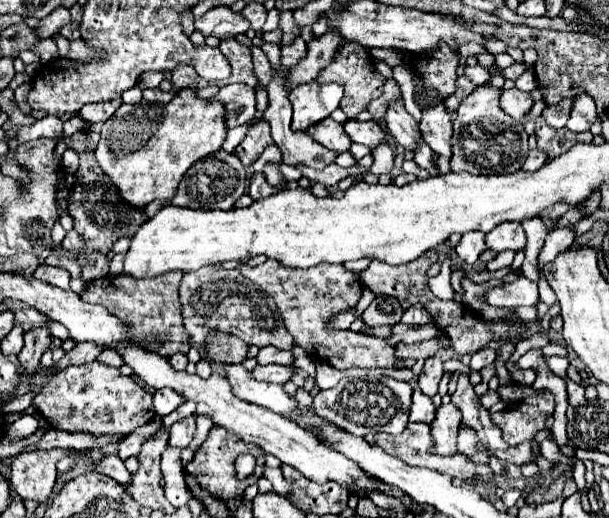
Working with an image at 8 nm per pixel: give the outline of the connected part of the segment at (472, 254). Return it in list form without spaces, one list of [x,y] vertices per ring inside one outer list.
[[[464,233],[462,239],[458,241],[458,245],[454,247],[456,255],[468,263],[468,265],[474,265],[478,261],[478,257],[486,251],[486,243],[484,243],[484,233]]]

